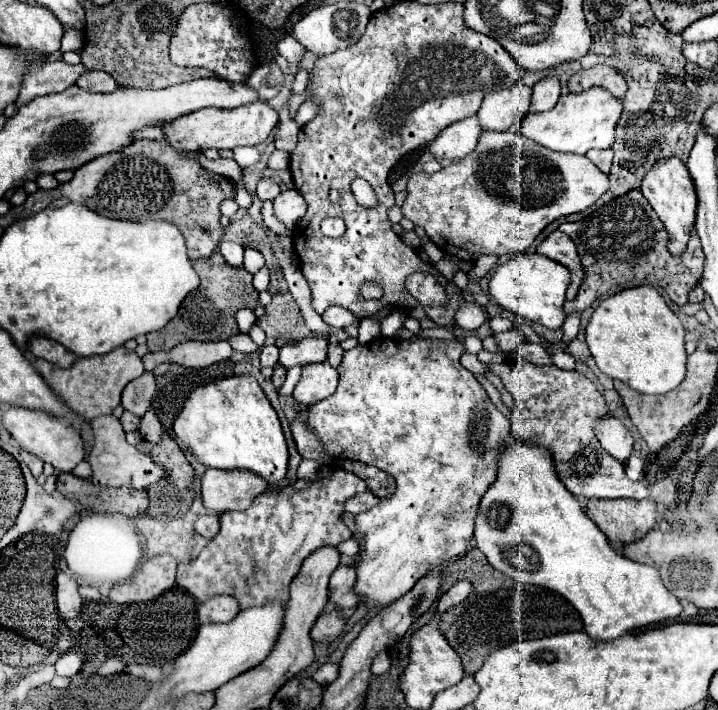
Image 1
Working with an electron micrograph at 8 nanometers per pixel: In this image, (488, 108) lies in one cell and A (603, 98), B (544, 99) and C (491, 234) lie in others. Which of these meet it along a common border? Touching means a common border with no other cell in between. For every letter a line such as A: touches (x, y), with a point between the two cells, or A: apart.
A: touches (520, 118)
B: touches (531, 99)
C: touches (498, 130)

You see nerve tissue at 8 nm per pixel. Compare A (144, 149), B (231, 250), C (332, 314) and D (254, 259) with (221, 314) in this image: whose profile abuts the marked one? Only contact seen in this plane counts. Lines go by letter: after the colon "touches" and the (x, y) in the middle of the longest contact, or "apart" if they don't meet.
A: touches (205, 258)
B: touches (226, 261)
C: apart
D: touches (247, 270)

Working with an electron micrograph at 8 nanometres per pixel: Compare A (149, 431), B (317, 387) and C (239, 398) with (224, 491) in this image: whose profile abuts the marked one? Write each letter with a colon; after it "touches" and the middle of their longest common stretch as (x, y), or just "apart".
A: apart
B: apart
C: touches (242, 470)

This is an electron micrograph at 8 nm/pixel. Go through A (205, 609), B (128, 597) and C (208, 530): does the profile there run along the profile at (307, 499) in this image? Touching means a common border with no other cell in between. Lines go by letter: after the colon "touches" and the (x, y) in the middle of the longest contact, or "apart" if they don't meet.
A: touches (223, 593)
B: touches (176, 574)
C: touches (219, 528)

